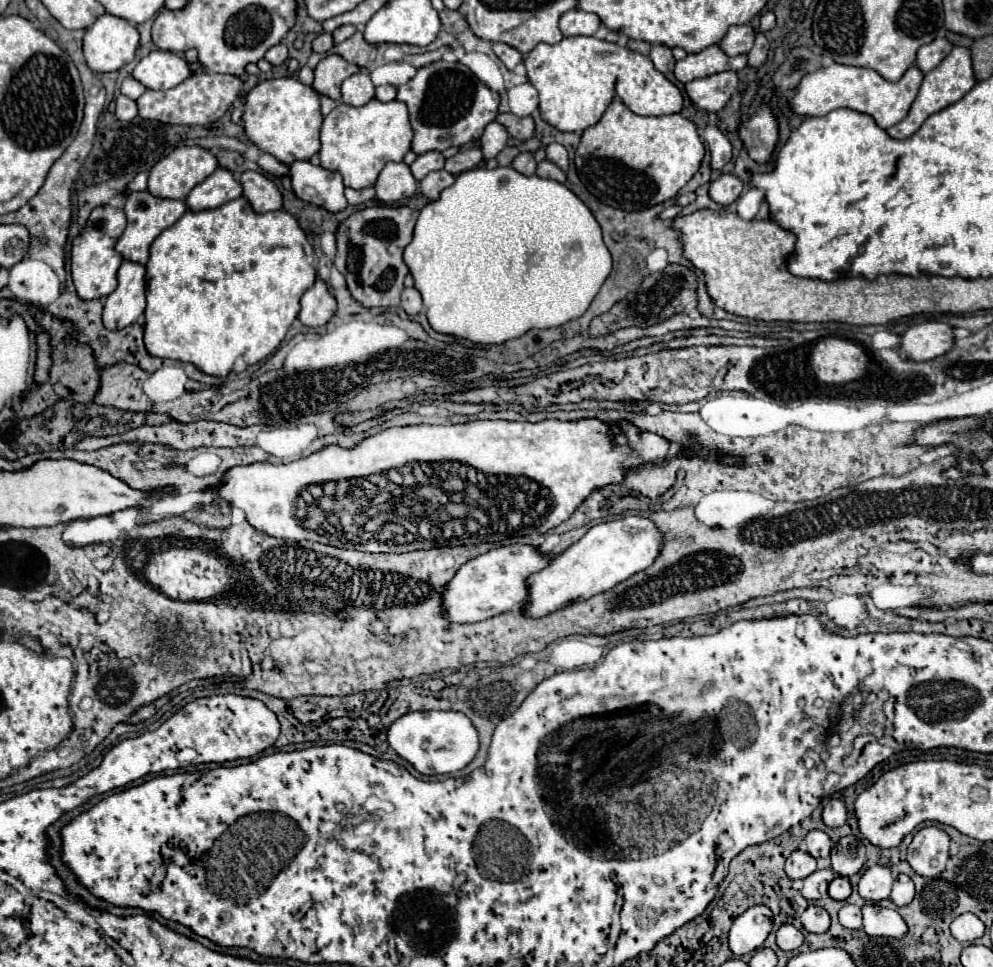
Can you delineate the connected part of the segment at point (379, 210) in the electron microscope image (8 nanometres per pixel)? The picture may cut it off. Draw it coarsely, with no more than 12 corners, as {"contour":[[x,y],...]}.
{"contour":[[366,207],[334,265],[364,307],[398,307],[418,211]]}

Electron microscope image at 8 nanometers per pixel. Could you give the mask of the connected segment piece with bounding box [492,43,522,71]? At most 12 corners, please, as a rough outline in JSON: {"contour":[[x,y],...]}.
{"contour":[[494,43],[492,51],[512,71],[522,55],[506,43]]}

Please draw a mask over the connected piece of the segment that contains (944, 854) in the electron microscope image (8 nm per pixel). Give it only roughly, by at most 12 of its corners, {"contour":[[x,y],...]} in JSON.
{"contour":[[930,825],[908,845],[908,863],[922,877],[938,877],[950,837]]}

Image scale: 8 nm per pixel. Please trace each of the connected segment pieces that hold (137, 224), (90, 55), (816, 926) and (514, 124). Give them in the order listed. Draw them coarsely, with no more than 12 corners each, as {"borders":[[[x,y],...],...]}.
{"borders":[[[128,193],[128,227],[116,251],[140,265],[152,241],[184,213],[184,201]],[[100,15],[84,35],[84,59],[96,73],[134,59],[138,31]],[[810,905],[800,921],[810,933],[826,933],[830,915]],[[500,113],[496,121],[512,137],[526,141],[534,135],[532,117]]]}

